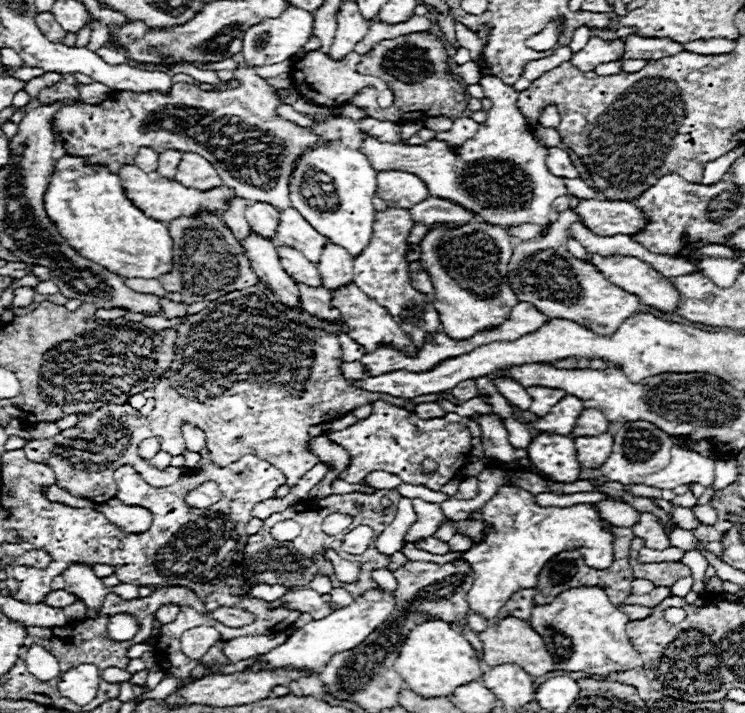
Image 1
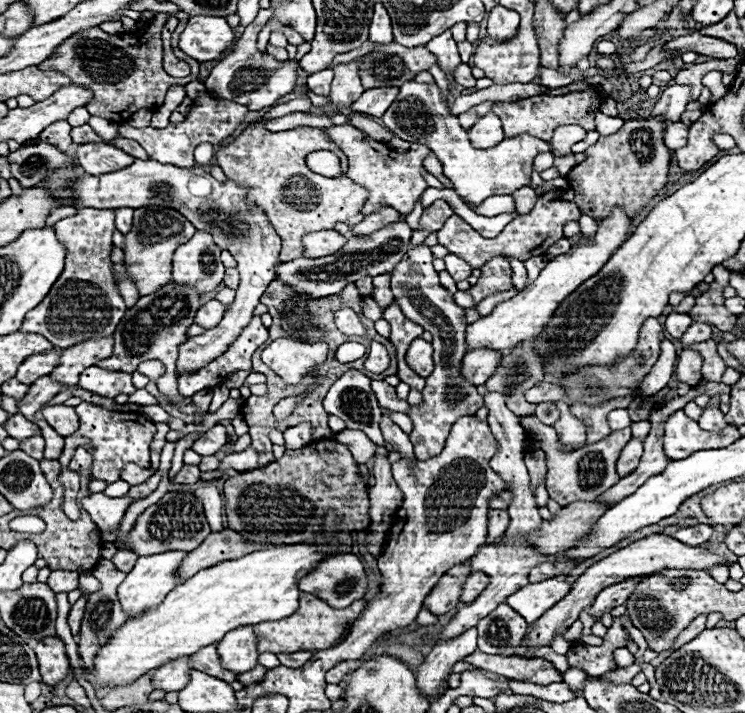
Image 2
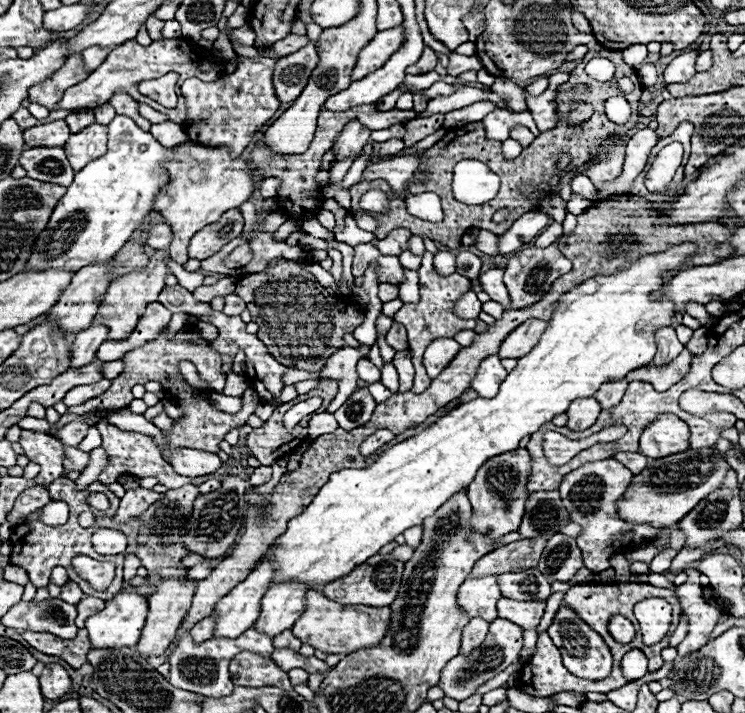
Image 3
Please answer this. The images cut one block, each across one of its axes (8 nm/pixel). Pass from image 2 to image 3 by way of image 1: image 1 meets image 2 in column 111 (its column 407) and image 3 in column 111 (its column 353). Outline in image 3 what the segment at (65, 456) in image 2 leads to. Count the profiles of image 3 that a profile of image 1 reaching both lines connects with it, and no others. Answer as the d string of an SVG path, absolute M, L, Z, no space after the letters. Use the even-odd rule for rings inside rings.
M104 418L96 426L100 428L100 434L102 434L102 448L108 452L108 458L110 458L106 470L100 476L102 484L112 484L112 482L116 482L118 476L122 476L126 472L136 476L136 478L154 476L154 478L158 478L158 484L164 484L166 488L182 488L182 486L192 482L190 478L176 474L172 470L172 466L168 462L164 462L160 450L156 448L156 444L154 444L154 440L150 436L144 436L144 434L138 434L138 432L118 430L116 426L110 426L108 422L104 422Z

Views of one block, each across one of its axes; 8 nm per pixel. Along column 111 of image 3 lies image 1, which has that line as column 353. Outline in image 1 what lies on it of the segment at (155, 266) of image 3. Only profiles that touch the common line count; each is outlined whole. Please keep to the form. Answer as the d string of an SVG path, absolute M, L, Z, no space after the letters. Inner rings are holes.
M350 284L336 294L332 294L334 306L342 312L342 318L346 320L350 328L350 338L354 338L360 346L364 346L366 352L376 350L378 346L394 346L396 350L402 350L404 354L416 354L418 350L414 348L412 340L400 330L400 326L394 322L394 318L388 314L384 306L380 306L376 300L368 298L362 290L356 288L356 284Z

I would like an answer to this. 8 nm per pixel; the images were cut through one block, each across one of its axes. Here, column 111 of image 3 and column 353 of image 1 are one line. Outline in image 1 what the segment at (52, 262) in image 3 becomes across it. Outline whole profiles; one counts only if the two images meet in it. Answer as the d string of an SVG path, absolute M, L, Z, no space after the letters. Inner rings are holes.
M336 116L324 124L322 132L328 140L340 140L340 144L330 148L320 146L302 156L290 178L292 206L314 226L314 230L330 242L342 246L348 254L352 254L352 258L362 254L362 250L370 244L376 220L376 210L372 206L376 192L376 170L372 170L368 158L360 152L360 130L370 132L380 138L380 142L400 142L400 128L394 122L378 122L374 118L352 122Z

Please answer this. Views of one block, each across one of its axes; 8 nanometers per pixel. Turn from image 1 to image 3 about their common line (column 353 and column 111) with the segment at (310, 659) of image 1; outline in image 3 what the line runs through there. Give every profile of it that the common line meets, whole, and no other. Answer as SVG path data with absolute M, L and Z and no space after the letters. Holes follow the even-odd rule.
M124 592L106 608L86 620L86 630L94 648L132 648L138 644L148 602L140 594Z

